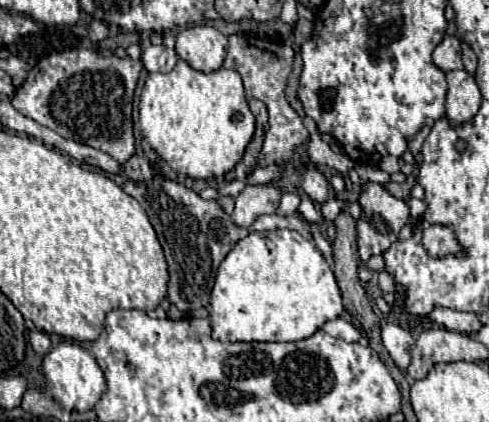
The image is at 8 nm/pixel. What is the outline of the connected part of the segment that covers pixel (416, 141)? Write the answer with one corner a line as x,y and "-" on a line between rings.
425,126
418,134
413,136
408,141
408,148
410,149
411,153
415,156
421,151
422,145
426,137
429,135
431,131
431,127

